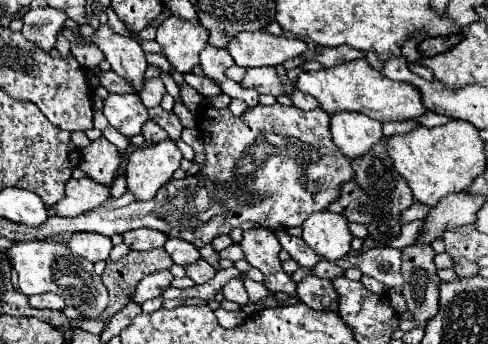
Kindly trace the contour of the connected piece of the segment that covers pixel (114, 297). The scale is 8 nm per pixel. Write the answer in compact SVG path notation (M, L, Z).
M163 247L149 249L149 251L131 251L127 257L119 261L107 261L107 267L101 275L111 295L107 317L115 315L119 309L123 309L131 301L131 295L135 293L139 279L143 279L153 271L171 269L171 267L173 267L173 261Z

